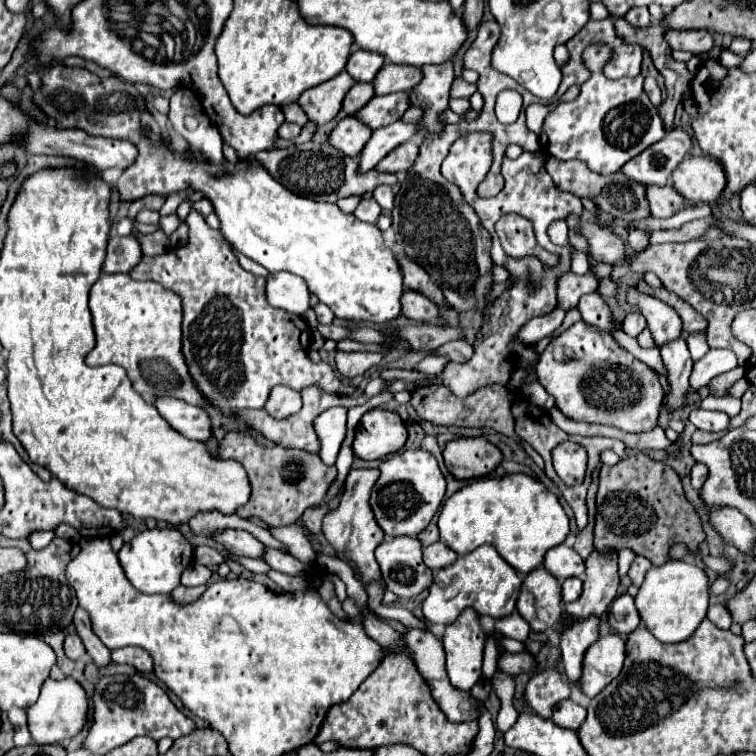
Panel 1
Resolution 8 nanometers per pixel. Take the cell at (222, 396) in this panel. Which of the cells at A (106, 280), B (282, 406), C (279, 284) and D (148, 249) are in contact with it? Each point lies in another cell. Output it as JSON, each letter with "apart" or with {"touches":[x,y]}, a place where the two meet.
{"A":{"touches":[181,330]},"B":{"touches":[280,385]},"C":{"touches":[278,307]},"D":{"touches":[156,255]}}

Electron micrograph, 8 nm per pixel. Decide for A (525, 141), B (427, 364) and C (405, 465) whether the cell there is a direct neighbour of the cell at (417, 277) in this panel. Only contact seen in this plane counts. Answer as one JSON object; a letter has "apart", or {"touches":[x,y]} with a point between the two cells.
{"A":{"touches":[428,275]},"B":"apart","C":"apart"}

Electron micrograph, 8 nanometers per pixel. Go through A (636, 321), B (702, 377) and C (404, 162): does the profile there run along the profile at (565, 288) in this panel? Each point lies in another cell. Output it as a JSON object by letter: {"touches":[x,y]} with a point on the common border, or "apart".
{"A":"apart","B":"apart","C":"apart"}

